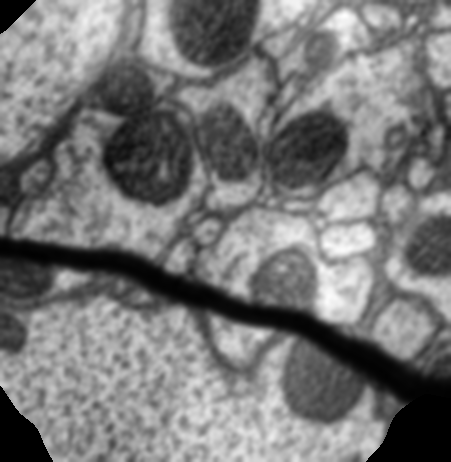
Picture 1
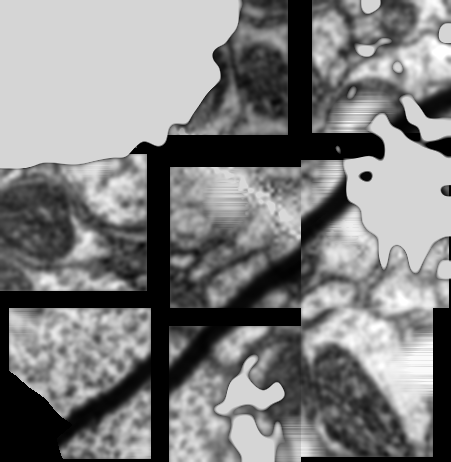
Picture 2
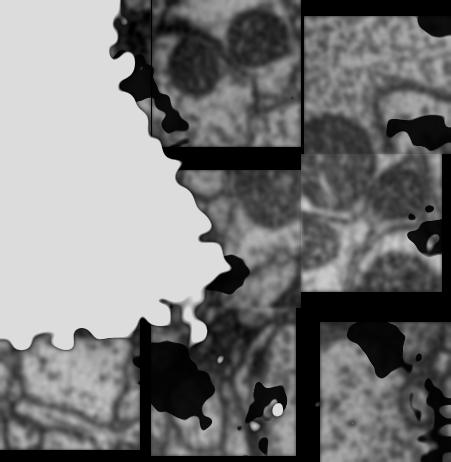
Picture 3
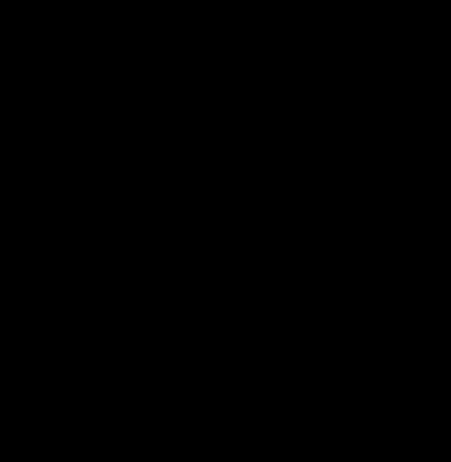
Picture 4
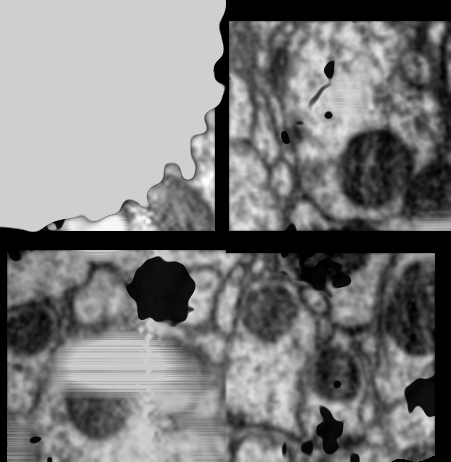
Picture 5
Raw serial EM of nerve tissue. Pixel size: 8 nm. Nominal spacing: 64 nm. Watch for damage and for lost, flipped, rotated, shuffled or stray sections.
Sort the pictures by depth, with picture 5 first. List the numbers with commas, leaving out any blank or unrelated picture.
5, 3, 2, 1

